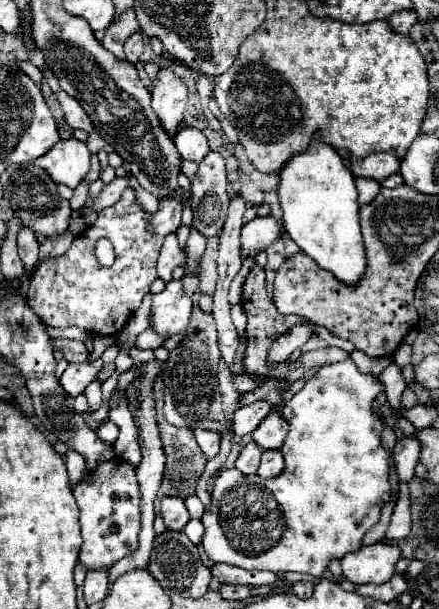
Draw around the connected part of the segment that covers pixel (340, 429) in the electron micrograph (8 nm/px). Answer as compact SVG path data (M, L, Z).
M346 358L342 362L330 364L320 368L320 372L310 378L304 388L290 400L284 404L282 416L286 418L286 422L290 424L290 432L286 434L284 446L282 446L282 454L286 454L286 468L280 476L272 478L272 480L264 480L258 474L246 476L240 474L240 470L236 468L222 468L216 476L214 488L210 492L210 508L204 512L202 516L202 524L206 528L204 534L204 550L208 554L208 558L212 562L224 562L224 564L232 564L232 566L240 566L244 570L272 570L272 572L304 572L304 574L312 574L312 576L324 576L324 570L328 568L328 562L332 558L344 558L348 552L356 552L362 546L362 536L378 522L380 518L380 510L382 506L390 500L390 482L388 482L388 452L384 450L384 446L380 444L380 432L382 432L382 422L380 418L372 412L370 404L372 400L384 392L384 384L380 382L378 376L372 374L362 374L356 364L352 362L352 358Z

